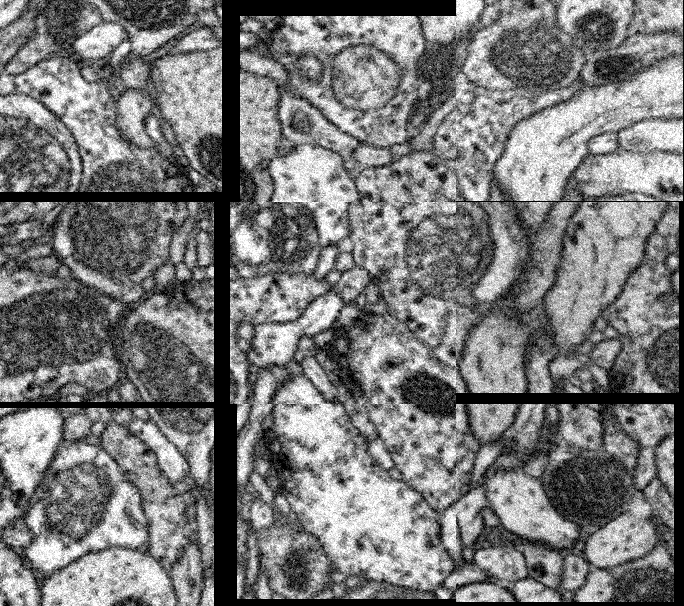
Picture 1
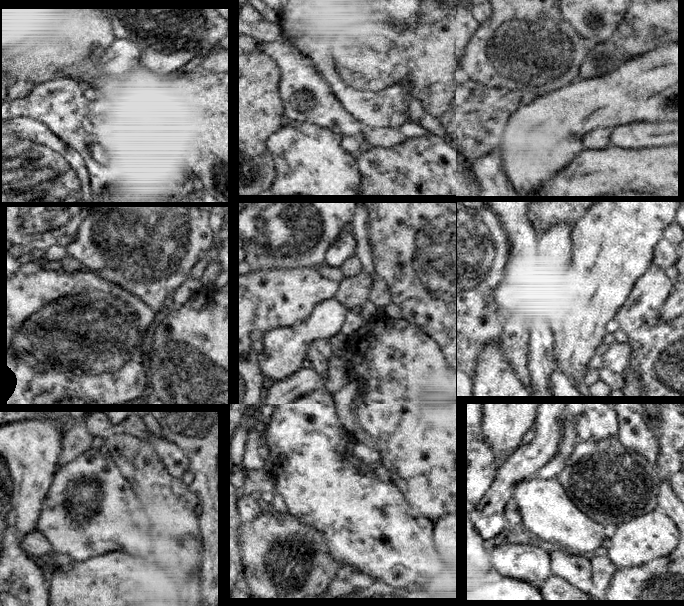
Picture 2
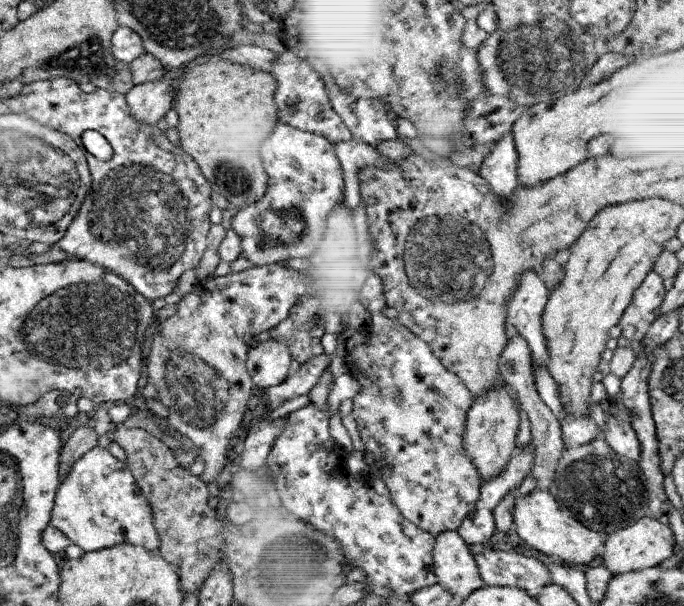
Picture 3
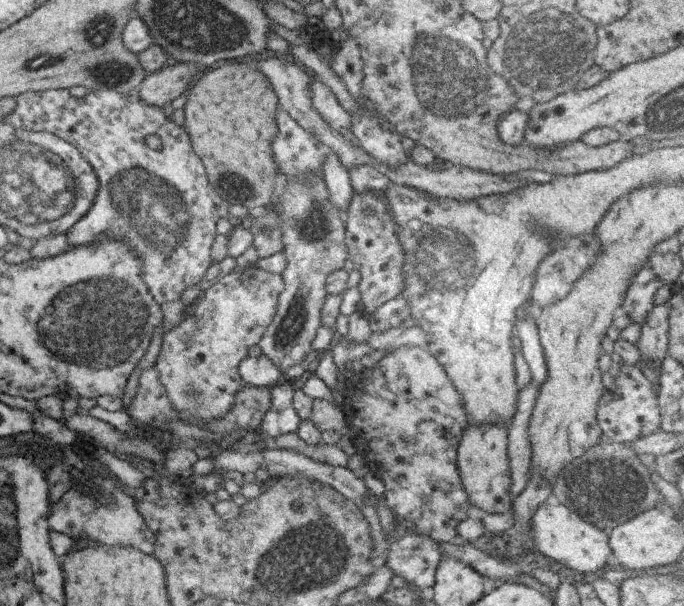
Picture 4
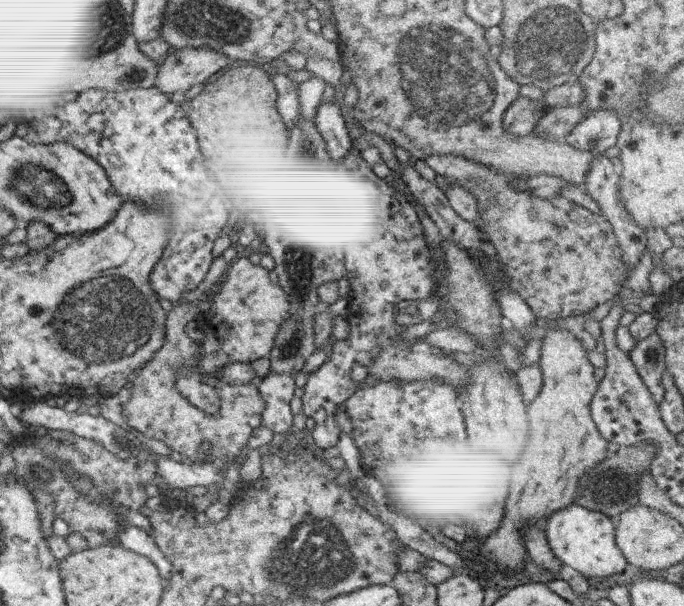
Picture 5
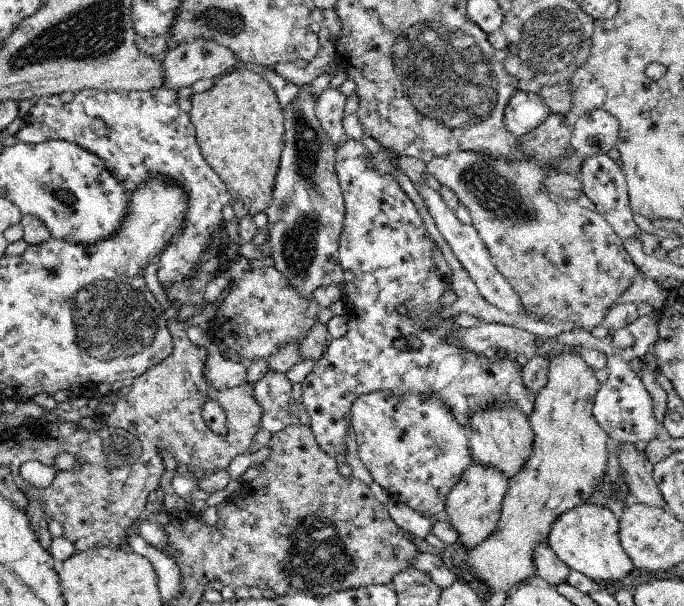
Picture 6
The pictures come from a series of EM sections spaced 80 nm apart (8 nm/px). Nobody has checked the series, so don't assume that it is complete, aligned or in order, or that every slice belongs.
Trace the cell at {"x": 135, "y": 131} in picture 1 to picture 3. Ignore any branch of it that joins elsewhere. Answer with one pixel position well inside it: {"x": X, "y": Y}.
{"x": 148, "y": 102}

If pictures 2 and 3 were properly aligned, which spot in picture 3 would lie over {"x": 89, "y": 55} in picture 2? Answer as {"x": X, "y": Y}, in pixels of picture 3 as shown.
{"x": 87, "y": 46}

